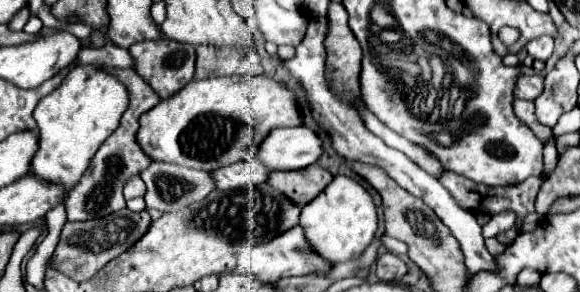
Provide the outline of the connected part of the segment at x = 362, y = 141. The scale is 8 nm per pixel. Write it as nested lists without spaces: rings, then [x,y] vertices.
[[[327,17],[313,18],[308,25],[303,42],[297,48],[297,58],[291,60],[281,60],[281,64],[299,80],[299,84],[305,88],[307,92],[307,100],[313,112],[313,118],[317,120],[317,124],[321,128],[325,128],[333,140],[333,148],[349,162],[363,162],[363,164],[371,164],[371,166],[379,166],[389,178],[393,178],[401,188],[405,188],[407,192],[411,192],[413,196],[421,198],[429,208],[435,210],[435,214],[445,222],[445,226],[453,232],[453,236],[459,240],[461,250],[465,254],[465,265],[471,275],[479,271],[493,271],[496,268],[495,257],[491,256],[485,248],[485,240],[481,236],[481,226],[475,220],[475,214],[461,208],[455,198],[449,194],[449,190],[435,180],[433,176],[429,176],[427,172],[423,172],[417,164],[413,164],[403,152],[389,148],[381,138],[373,136],[359,112],[355,108],[349,108],[349,104],[341,104],[341,100],[337,100],[337,96],[333,96],[333,92],[329,92],[329,84],[325,84],[325,26],[327,26]]]

